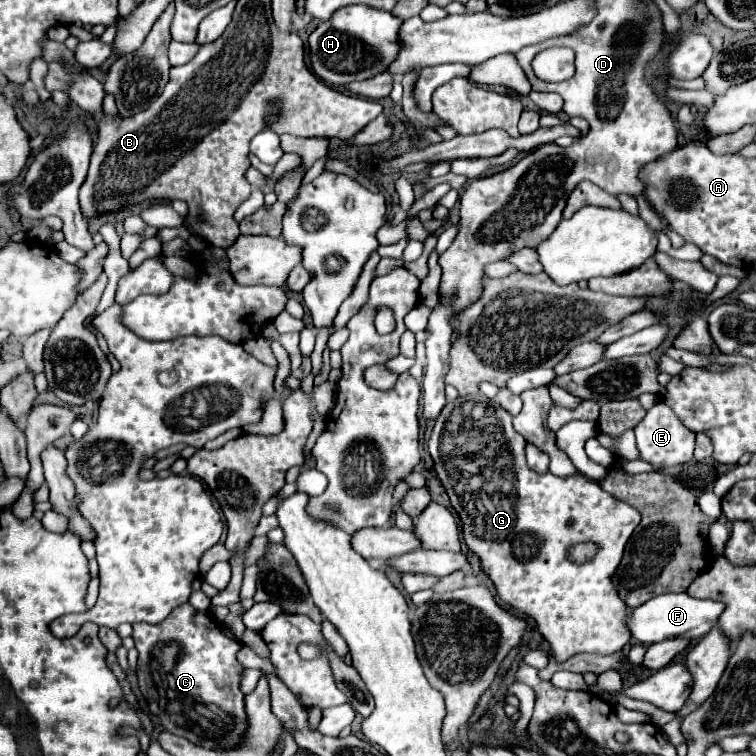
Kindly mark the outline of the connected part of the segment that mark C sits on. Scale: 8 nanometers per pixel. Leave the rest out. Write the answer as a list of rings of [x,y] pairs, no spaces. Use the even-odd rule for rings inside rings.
[[[184,603],[184,605],[176,607],[176,609],[174,609],[162,623],[158,623],[158,625],[136,623],[136,625],[131,626],[128,623],[124,623],[118,627],[117,633],[122,639],[130,637],[132,634],[132,639],[134,639],[134,643],[136,643],[136,649],[138,649],[138,653],[140,653],[140,657],[138,657],[138,685],[140,685],[146,701],[148,701],[150,711],[160,719],[160,723],[162,723],[170,733],[180,735],[180,737],[186,737],[186,739],[192,741],[194,745],[204,747],[204,749],[212,749],[212,751],[230,751],[230,749],[240,747],[240,743],[244,741],[244,735],[246,735],[246,731],[248,731],[248,715],[246,715],[246,709],[244,709],[244,693],[240,691],[240,681],[242,681],[244,667],[242,667],[242,665],[238,663],[238,659],[236,659],[236,653],[240,651],[242,645],[240,645],[238,641],[234,641],[234,639],[230,639],[230,637],[224,635],[224,627],[222,627],[220,621],[216,621],[216,619],[214,619],[212,615],[208,615],[206,611],[196,611],[190,603]]]

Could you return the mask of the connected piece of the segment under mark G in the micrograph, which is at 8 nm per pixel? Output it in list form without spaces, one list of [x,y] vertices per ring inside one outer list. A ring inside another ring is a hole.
[[[484,395],[458,397],[446,403],[438,415],[428,439],[428,451],[434,459],[434,471],[450,497],[450,505],[460,517],[464,543],[480,559],[482,569],[496,585],[498,597],[522,615],[534,619],[538,633],[556,651],[556,661],[564,663],[578,653],[612,655],[622,651],[630,633],[624,629],[628,607],[612,589],[610,577],[620,563],[626,541],[640,523],[640,513],[604,493],[600,485],[580,473],[570,477],[556,477],[552,473],[536,473],[526,465],[526,441],[512,427],[512,415],[506,413],[496,401]],[[580,541],[600,543],[602,549],[590,563],[574,565],[562,561],[562,553]]]

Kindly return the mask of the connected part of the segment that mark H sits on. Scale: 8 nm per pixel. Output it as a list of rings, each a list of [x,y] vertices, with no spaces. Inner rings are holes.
[[[368,5],[340,7],[328,23],[320,23],[308,37],[310,67],[328,85],[346,85],[352,81],[368,79],[376,73],[386,71],[386,65],[396,57],[396,33],[402,21],[386,11],[372,9]]]

